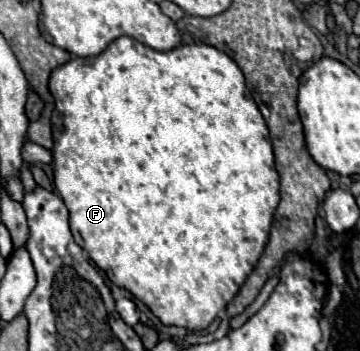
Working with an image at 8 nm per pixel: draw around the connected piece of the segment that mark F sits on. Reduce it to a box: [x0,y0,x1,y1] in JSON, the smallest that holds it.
[49,37,279,331]

